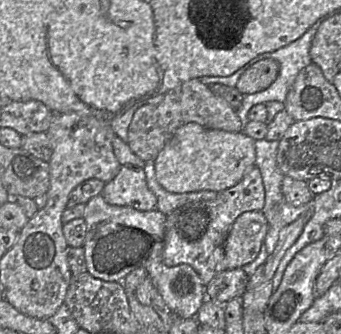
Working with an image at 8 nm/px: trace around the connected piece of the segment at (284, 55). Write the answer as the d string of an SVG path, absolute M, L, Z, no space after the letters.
M324 21L316 22L301 37L273 52L259 54L248 64L249 67L264 59L273 59L279 63L279 74L276 80L265 90L253 94L243 95L240 108L236 111L241 122L249 121L248 112L257 104L265 104L269 101L284 102L298 73L311 63L309 54L312 38Z

